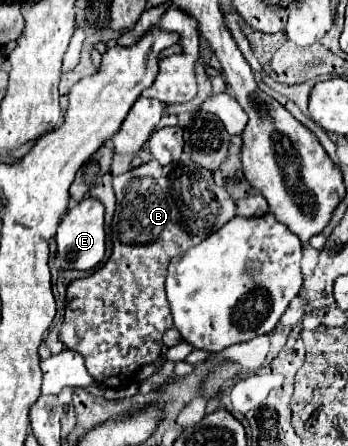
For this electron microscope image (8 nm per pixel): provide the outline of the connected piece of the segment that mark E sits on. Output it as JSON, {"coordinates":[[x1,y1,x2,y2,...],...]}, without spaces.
{"coordinates":[[85,197,81,203,77,203,75,207,71,207,59,227,57,227,57,255,63,259,63,269,93,269,95,265,99,265,99,261,105,255,105,225,103,225,103,217,105,217,105,207,99,199,95,197]]}

